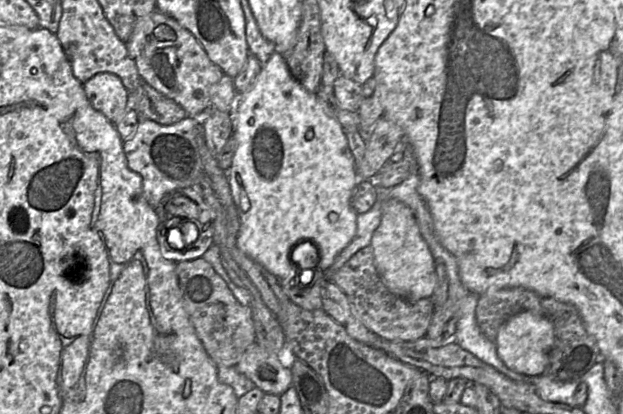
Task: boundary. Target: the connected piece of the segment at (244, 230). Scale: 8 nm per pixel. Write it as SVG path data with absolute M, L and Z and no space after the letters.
M276 51L263 65L250 89L236 98L235 107L233 107L231 113L237 149L228 171L228 178L240 220L237 247L279 280L294 280L285 277L284 274L284 267L291 267L291 265L310 265L310 269L306 270L319 269L326 272L333 265L340 252L353 240L357 232L357 213L352 207L352 196L357 186L356 167L344 129L329 114L327 108L318 99L317 94L308 92L293 78L285 56Z

